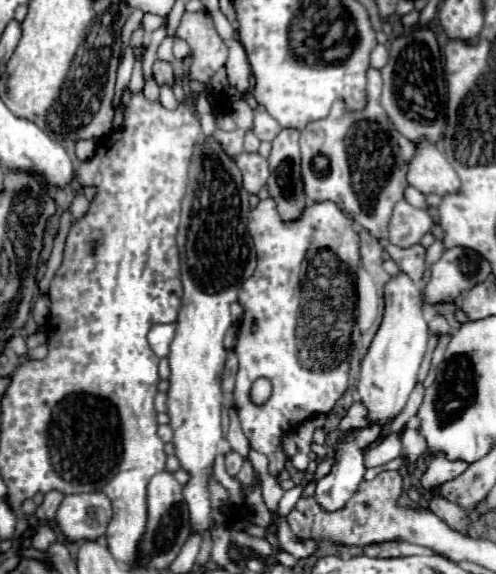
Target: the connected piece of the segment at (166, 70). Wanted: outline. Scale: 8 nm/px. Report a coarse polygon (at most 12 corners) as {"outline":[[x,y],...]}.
{"outline":[[156,60],[154,80],[174,86],[174,66],[170,62]]}

